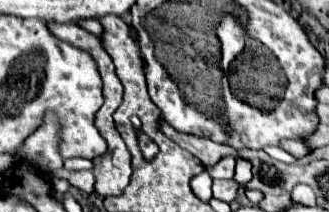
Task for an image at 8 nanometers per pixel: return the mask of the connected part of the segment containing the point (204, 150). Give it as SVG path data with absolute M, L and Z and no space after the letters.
M160 121L160 129L174 143L178 143L186 151L190 151L194 157L198 157L204 167L210 167L210 165L218 163L218 153L236 153L238 155L238 151L234 151L234 147L226 147L226 145L220 145L220 143L214 143L212 139L206 139L206 137L194 137L194 135L180 133L174 127L170 127L166 121Z

